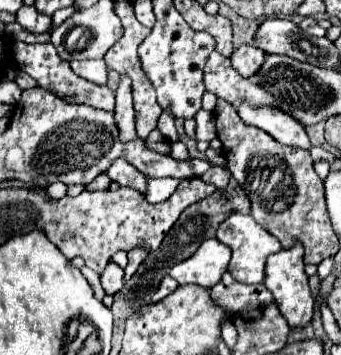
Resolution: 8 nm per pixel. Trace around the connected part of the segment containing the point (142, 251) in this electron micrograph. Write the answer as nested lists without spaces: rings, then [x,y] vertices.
[[[136,246],[136,250],[128,252],[128,266],[126,266],[126,280],[132,278],[132,274],[136,272],[136,268],[140,266],[140,262],[144,262],[144,258],[148,256],[148,246]]]

